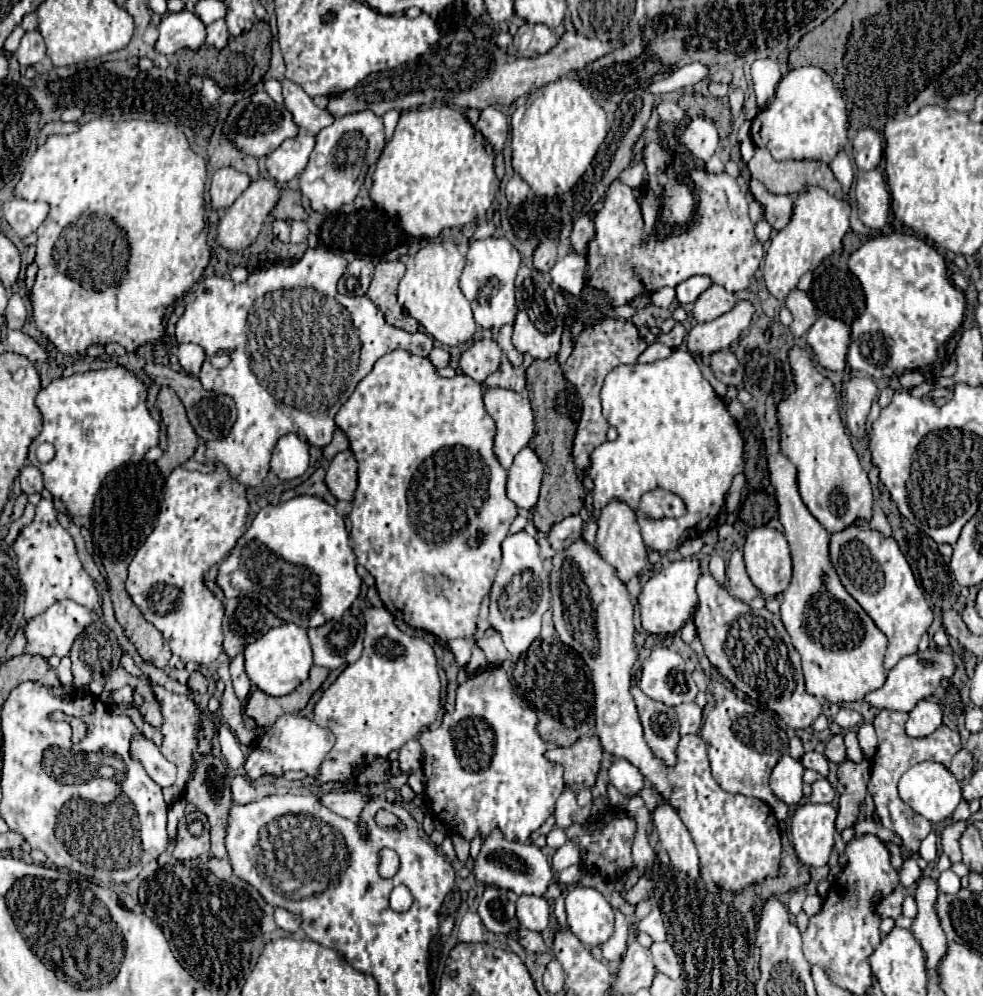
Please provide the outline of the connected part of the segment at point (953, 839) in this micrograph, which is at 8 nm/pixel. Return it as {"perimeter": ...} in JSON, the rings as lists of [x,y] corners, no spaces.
{"perimeter":[[[956,822],[952,826],[946,826],[944,832],[942,832],[942,840],[940,840],[940,846],[944,850],[944,854],[950,858],[952,864],[958,864],[962,862],[962,850],[958,846],[958,834],[960,830],[966,828],[966,822]]]}

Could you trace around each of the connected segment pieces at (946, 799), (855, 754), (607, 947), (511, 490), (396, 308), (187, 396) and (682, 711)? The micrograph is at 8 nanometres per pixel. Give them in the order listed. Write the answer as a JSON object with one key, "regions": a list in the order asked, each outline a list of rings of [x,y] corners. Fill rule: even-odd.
{"regions":[[[[920,762],[916,766],[912,766],[898,784],[898,792],[900,798],[920,816],[924,816],[926,820],[930,820],[932,824],[938,824],[946,818],[952,816],[952,812],[958,808],[962,794],[960,794],[960,782],[950,774],[950,770],[942,764],[936,762]]],[[[848,730],[846,736],[844,736],[844,740],[846,740],[846,754],[848,754],[848,758],[850,758],[852,762],[860,762],[860,760],[862,760],[862,752],[860,752],[860,748],[858,748],[856,730]]],[[[616,912],[616,930],[608,942],[602,944],[602,954],[610,962],[620,962],[622,954],[626,950],[626,938],[628,938],[628,924],[624,914]]],[[[524,448],[514,458],[508,470],[508,498],[524,510],[532,510],[538,502],[542,480],[542,464],[532,448]]],[[[400,260],[378,262],[374,278],[368,288],[368,298],[384,312],[384,318],[390,326],[416,332],[418,328],[408,328],[408,320],[402,312],[402,306],[396,300],[396,288],[398,288],[398,282],[404,276],[404,272],[406,272],[406,266]]],[[[148,364],[146,368],[146,374],[156,382],[156,384],[168,384],[172,390],[176,390],[178,398],[182,400],[182,404],[186,406],[186,412],[188,412],[188,418],[190,418],[190,424],[194,428],[194,432],[198,434],[198,438],[202,442],[210,442],[210,440],[222,440],[230,434],[234,422],[236,422],[236,406],[234,406],[234,400],[230,396],[224,396],[224,394],[214,394],[210,390],[204,390],[200,380],[198,378],[190,378],[188,374],[184,372],[174,372],[170,366],[162,366],[162,364]]],[[[694,702],[676,706],[676,714],[678,714],[678,722],[680,722],[680,736],[696,734],[700,730],[700,726],[702,726],[702,710]]]]}

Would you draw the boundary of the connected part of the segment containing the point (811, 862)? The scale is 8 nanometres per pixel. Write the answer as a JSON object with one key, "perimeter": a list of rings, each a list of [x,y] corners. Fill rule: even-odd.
{"perimeter":[[[800,804],[790,818],[792,844],[804,866],[826,866],[834,848],[836,810],[830,804]]]}

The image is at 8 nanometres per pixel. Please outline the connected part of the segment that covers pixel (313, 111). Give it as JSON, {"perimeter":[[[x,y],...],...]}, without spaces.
{"perimeter":[[[282,80],[282,94],[284,104],[292,112],[294,122],[306,130],[306,132],[320,132],[322,128],[330,126],[334,122],[332,114],[328,110],[318,108],[312,98],[292,80]]]}

